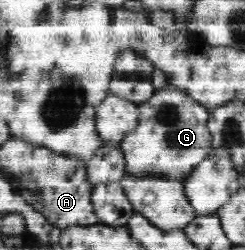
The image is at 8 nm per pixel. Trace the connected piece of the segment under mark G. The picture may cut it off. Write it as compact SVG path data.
M165 86L152 95L146 102L138 104L136 128L128 131L119 144L124 154L125 171L135 176L182 180L184 184L213 149L208 129L210 113L179 87Z

